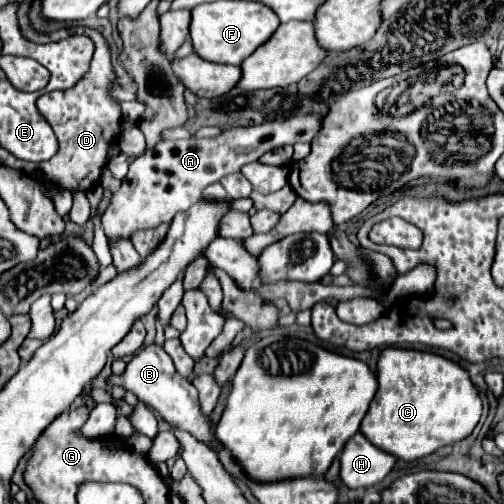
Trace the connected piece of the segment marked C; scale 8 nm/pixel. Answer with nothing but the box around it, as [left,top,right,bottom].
[361,348,483,460]

